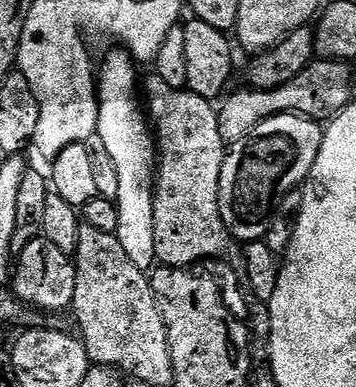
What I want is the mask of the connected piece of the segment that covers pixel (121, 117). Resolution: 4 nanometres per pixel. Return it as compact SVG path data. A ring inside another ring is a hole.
M116 50L104 60L104 65L98 68L98 99L100 113L98 114L97 133L106 145L106 151L114 162L114 170L118 170L118 198L115 200L118 210L118 230L116 237L122 242L122 250L126 250L126 258L148 274L153 271L157 263L156 247L154 246L154 173L158 167L158 149L153 133L150 131L149 121L146 119L145 109L136 101L138 96L138 80L136 84L136 68L131 55L124 50Z

